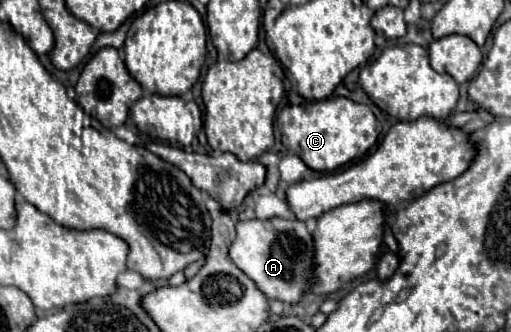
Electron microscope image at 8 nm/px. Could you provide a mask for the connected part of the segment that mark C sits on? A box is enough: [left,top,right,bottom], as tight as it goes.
[277,98,377,172]

